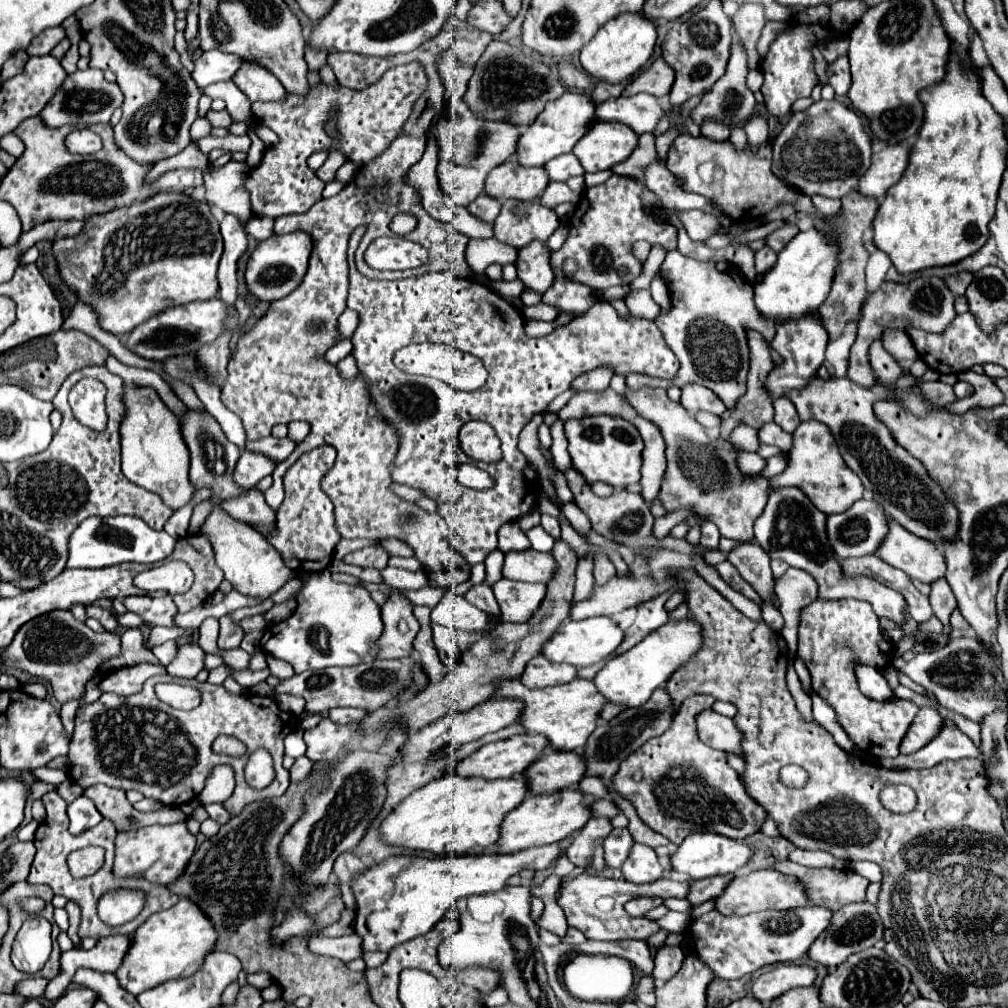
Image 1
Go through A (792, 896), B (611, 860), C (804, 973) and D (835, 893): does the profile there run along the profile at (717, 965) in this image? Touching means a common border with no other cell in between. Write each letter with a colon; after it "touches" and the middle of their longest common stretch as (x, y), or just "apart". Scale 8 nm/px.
A: touches (759, 911)
B: apart
C: touches (786, 962)
D: touches (823, 906)

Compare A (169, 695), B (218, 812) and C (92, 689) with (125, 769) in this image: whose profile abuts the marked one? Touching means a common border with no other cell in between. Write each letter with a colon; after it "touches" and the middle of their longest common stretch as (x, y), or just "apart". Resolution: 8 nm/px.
A: touches (180, 683)
B: touches (226, 809)
C: touches (93, 702)

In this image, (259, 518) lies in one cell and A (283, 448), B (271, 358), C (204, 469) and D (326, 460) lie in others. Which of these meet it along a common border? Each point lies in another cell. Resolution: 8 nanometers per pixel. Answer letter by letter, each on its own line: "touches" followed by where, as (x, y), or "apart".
A: apart
B: touches (267, 503)
C: touches (234, 496)
D: touches (273, 524)

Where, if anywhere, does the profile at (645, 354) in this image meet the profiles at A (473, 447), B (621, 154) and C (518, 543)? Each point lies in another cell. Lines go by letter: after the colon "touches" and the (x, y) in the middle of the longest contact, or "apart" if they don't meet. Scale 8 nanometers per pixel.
A: touches (496, 437)
B: apart
C: touches (498, 530)

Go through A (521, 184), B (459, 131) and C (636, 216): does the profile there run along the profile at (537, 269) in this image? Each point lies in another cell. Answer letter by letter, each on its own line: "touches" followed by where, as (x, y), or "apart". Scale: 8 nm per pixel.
A: apart
B: apart
C: touches (550, 263)

